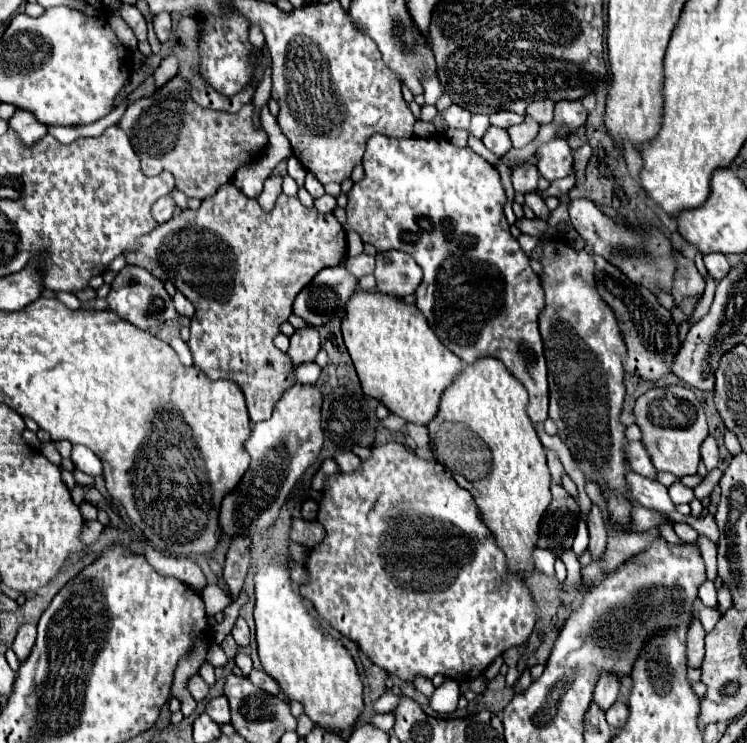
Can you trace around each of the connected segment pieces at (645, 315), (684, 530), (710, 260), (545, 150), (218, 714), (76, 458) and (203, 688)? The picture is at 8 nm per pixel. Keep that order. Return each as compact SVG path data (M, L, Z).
M594 256L594 262L596 262L598 292L604 298L604 302L614 310L622 338L628 348L626 356L628 374L638 376L646 382L656 382L662 376L670 374L672 362L676 360L676 354L680 352L682 346L678 326L676 322L672 322L672 312L666 310L648 288L628 280L616 266L606 262L604 258Z
M676 524L674 532L678 534L678 538L682 542L696 542L696 538L698 538L698 532L690 524Z
M708 254L708 256L704 256L704 264L706 264L708 274L716 282L726 278L726 274L730 272L730 262L728 262L728 258L724 254Z
M556 138L548 144L538 146L536 150L536 166L538 172L546 178L546 180L558 180L558 178L566 178L570 174L572 168L572 150L568 146L568 142L564 138Z
M218 696L218 698L212 698L206 706L206 714L216 720L218 724L228 724L230 722L230 706L228 706L228 700L226 696Z
M74 446L72 448L72 462L78 470L82 470L90 476L102 476L102 472L104 472L100 458L92 450L88 450L86 446Z
M194 674L194 676L188 680L186 688L188 688L188 692L192 694L192 698L194 698L196 702L204 700L204 698L206 698L206 694L208 694L208 686L206 686L206 682L204 682L198 674Z

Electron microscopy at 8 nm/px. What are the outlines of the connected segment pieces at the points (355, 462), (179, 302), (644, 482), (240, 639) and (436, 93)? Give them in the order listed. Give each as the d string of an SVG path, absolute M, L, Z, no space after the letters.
M352 451L340 452L336 455L336 462L342 472L351 473L360 466L360 458Z
M176 292L176 296L174 296L174 306L176 306L178 314L188 316L188 318L192 318L192 314L196 312L194 306L192 306L192 302L188 298L184 298L184 294L180 294L180 292Z
M628 472L626 480L632 488L634 500L640 506L644 506L648 510L656 510L656 512L676 512L676 506L668 496L668 488L662 486L660 482L644 478L636 472Z
M238 616L238 620L236 620L236 624L232 628L232 636L238 642L238 646L248 646L248 642L250 642L250 628L248 628L248 624L246 624L246 620L242 616Z
M436 76L424 82L424 98L426 98L426 104L436 102L442 94L444 94L444 90L442 90L442 86L440 86L440 82L438 82Z

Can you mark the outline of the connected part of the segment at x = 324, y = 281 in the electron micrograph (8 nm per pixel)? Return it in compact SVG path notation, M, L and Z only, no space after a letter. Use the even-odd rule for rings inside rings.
M344 260L334 268L324 268L296 296L294 314L306 324L322 326L344 314L344 306L356 286L358 280L344 270Z

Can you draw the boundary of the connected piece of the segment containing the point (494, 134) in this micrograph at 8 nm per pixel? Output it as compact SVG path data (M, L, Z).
M490 126L486 130L486 134L482 136L482 142L490 152L494 152L498 156L504 156L512 148L508 132L504 128L496 128L496 126Z

